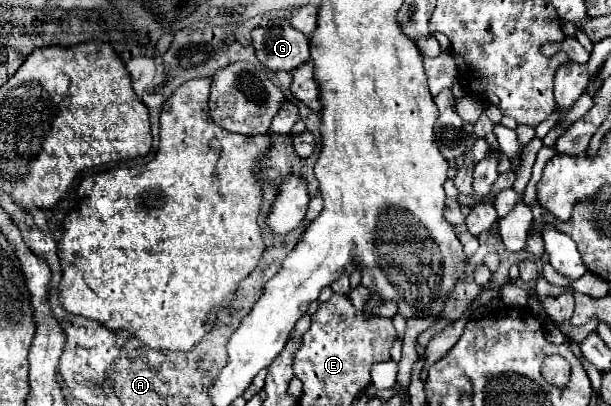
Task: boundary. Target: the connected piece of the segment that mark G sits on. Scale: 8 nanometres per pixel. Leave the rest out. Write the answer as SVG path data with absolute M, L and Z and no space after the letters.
M289 22L257 26L251 30L257 60L269 70L295 70L309 60L309 38Z

